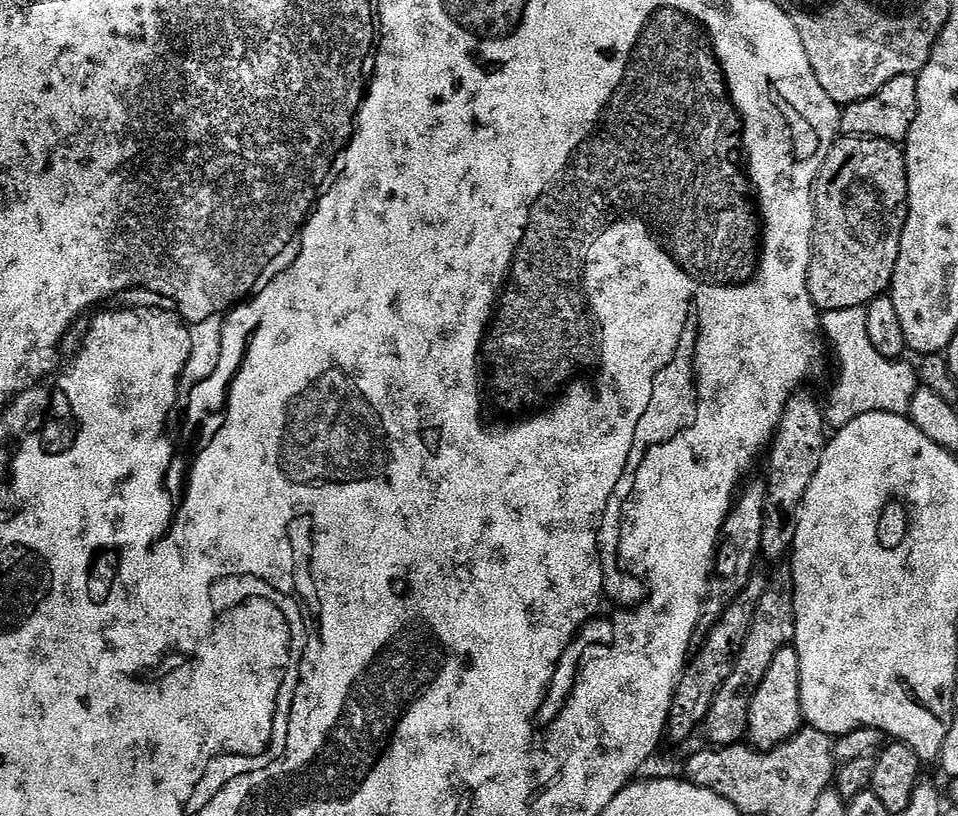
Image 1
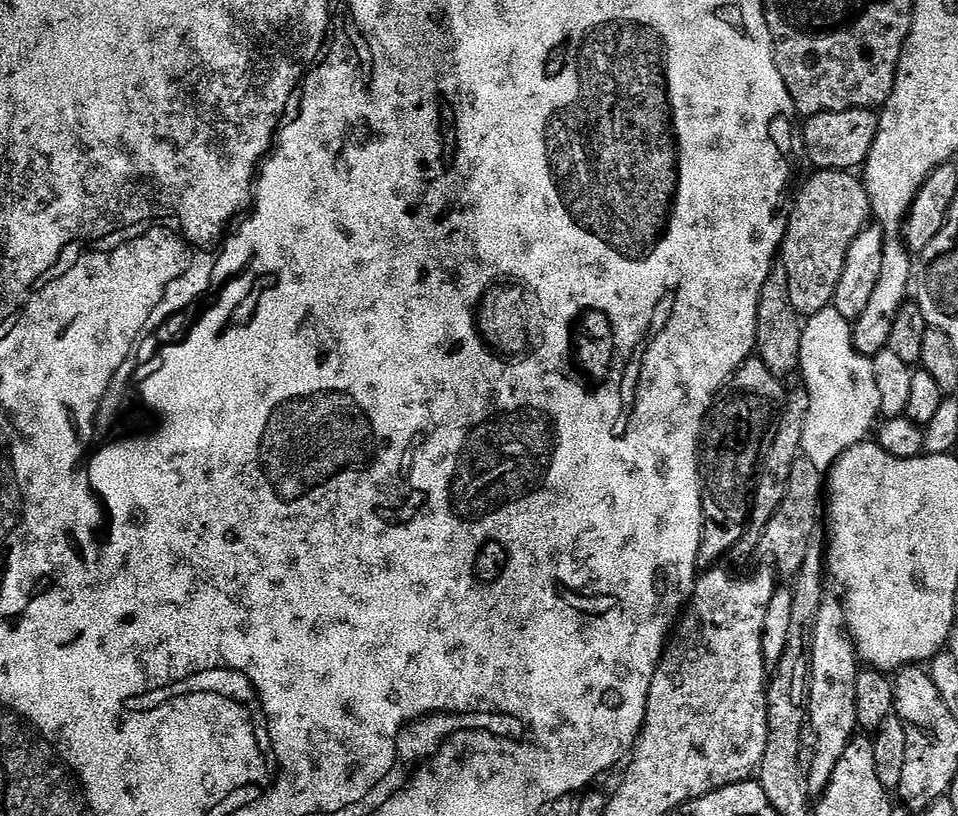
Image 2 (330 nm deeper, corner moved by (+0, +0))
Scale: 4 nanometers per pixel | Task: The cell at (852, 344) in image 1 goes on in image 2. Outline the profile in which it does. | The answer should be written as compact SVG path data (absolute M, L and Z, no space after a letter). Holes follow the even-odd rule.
M834 306L823 308L818 314L807 317L800 329L800 367L802 386L808 391L808 409L806 424L802 426L802 442L800 452L803 459L814 462L821 474L827 473L836 460L846 450L856 444L863 444L873 435L878 421L881 419L881 395L878 394L877 379L874 376L873 361L860 355L852 340L853 325Z

